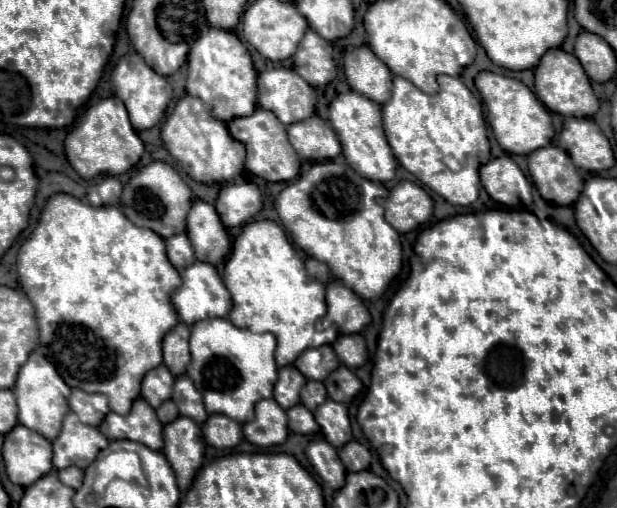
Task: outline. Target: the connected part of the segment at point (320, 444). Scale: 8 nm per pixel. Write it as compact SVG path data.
M315 439L307 447L307 457L317 471L317 475L329 483L329 487L339 489L345 483L345 467L333 445L325 439Z

